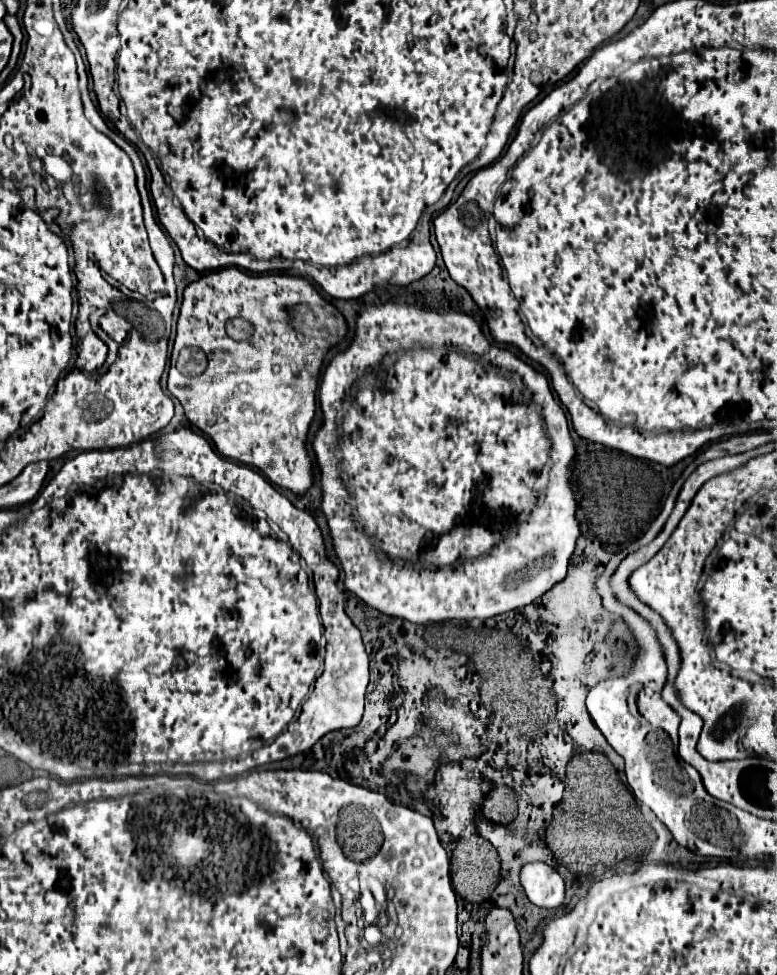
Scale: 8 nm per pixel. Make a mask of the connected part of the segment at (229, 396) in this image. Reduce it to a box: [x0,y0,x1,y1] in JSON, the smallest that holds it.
[167,267,332,493]

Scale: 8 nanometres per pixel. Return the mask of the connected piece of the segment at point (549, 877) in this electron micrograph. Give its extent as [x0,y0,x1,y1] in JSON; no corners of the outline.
[520,863,564,909]

